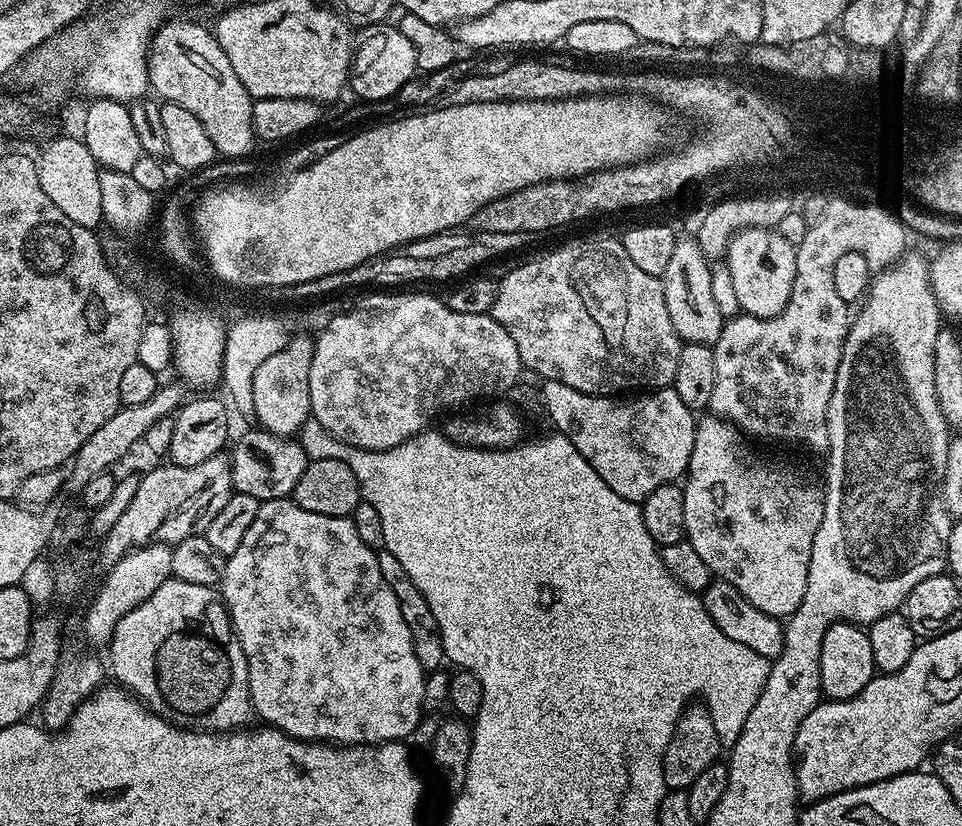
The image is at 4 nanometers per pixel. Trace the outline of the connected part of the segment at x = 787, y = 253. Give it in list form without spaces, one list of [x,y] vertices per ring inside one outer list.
[[[743,228],[733,236],[726,253],[728,280],[740,303],[741,313],[770,318],[780,313],[790,302],[790,290],[796,273],[796,245],[786,242],[779,230]]]

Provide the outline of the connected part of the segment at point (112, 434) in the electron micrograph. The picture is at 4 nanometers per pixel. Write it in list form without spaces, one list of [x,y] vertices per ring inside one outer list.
[[[179,383],[176,384],[168,384],[165,388],[164,385],[157,387],[154,398],[149,398],[145,404],[122,406],[116,411],[114,418],[110,418],[110,422],[98,426],[98,430],[94,430],[94,434],[90,434],[90,438],[86,438],[84,445],[72,457],[70,467],[67,469],[67,471],[69,470],[68,476],[66,472],[62,480],[63,491],[78,494],[82,490],[82,486],[86,486],[86,482],[90,482],[90,478],[94,478],[94,474],[109,471],[113,467],[111,464],[118,463],[135,444],[139,445],[144,439],[146,430],[150,430],[150,426],[154,426],[154,422],[158,422],[158,418],[172,416],[186,400],[185,389]]]

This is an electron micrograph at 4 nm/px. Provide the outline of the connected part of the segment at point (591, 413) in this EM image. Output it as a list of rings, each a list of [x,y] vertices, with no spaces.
[[[544,380],[541,385],[544,412],[552,419],[553,429],[574,442],[578,454],[598,470],[614,494],[642,502],[658,486],[675,484],[687,473],[698,416],[678,398],[675,387],[617,398],[582,394],[566,382]]]

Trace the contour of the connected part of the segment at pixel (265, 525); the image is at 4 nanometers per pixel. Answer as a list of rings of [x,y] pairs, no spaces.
[[[291,498],[283,500],[266,500],[261,503],[258,514],[254,518],[250,530],[242,537],[238,550],[227,556],[224,562],[224,575],[220,577],[219,591],[224,597],[224,605],[228,607],[228,616],[232,619],[232,629],[236,631],[238,642],[246,654],[246,666],[248,667],[248,681],[250,682],[250,698],[252,699],[252,710],[257,717],[260,716],[265,725],[277,728],[279,732],[292,736],[295,740],[311,740],[313,742],[327,742],[329,744],[386,744],[390,740],[407,741],[412,732],[418,726],[420,717],[425,715],[423,710],[423,692],[426,673],[418,662],[418,654],[414,654],[414,642],[410,638],[410,626],[406,626],[406,618],[402,618],[402,609],[398,607],[398,598],[394,598],[394,590],[386,586],[386,578],[382,578],[382,570],[378,570],[377,549],[366,546],[362,538],[358,538],[358,530],[354,530],[354,522],[347,516],[327,516],[326,514],[310,514],[310,510],[302,510]]]

